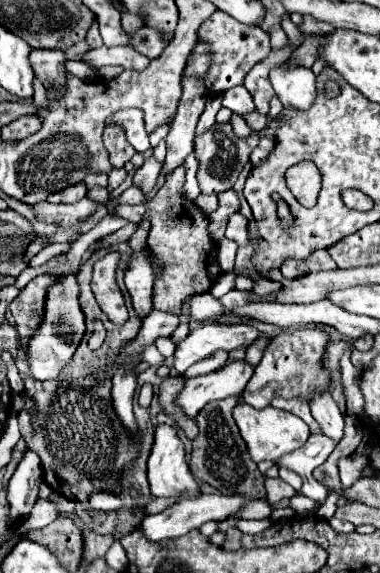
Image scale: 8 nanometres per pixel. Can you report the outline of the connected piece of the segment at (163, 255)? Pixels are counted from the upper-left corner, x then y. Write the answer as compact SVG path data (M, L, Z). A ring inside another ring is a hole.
M178 166L166 176L162 188L158 188L156 196L152 196L146 204L118 205L114 215L122 218L140 218L148 216L152 222L148 234L148 246L154 254L164 262L162 278L154 282L154 310L178 314L180 304L190 294L200 294L210 290L216 278L216 262L212 260L216 244L206 232L206 216L198 210L196 204L182 200L182 184L184 184L184 166Z

